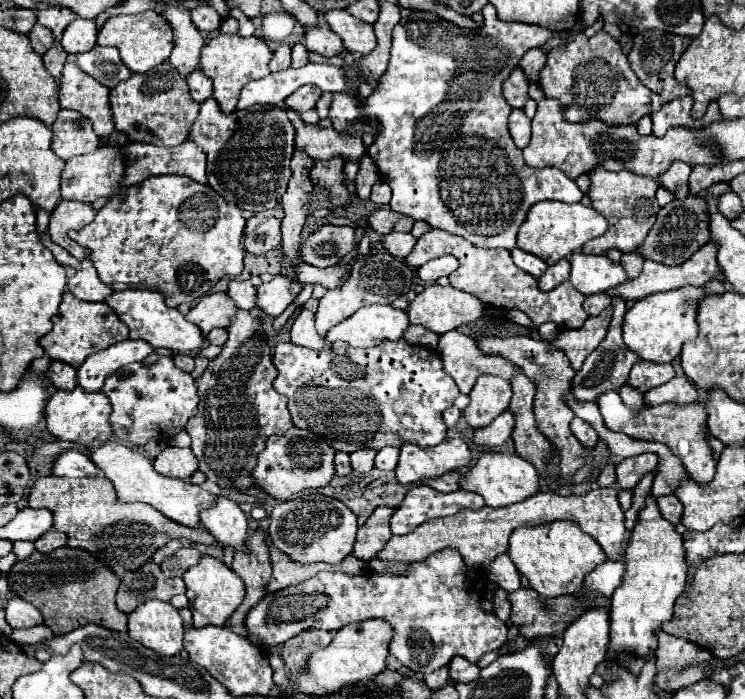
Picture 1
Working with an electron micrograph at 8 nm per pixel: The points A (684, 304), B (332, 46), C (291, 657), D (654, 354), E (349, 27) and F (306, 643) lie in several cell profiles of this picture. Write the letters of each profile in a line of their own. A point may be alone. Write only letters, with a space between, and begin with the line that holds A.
A D
B
C F
E

